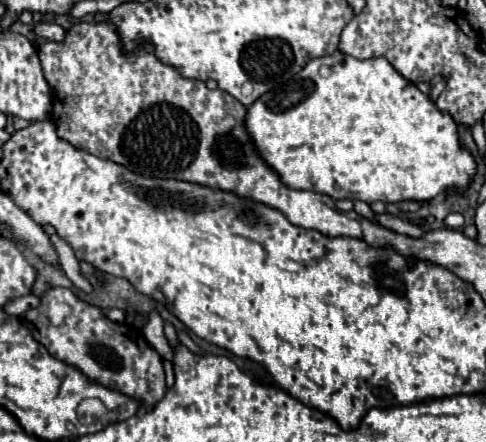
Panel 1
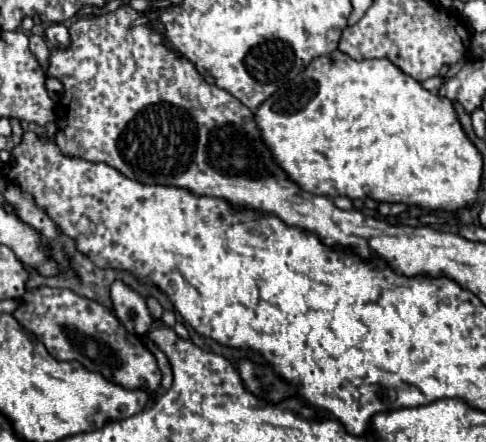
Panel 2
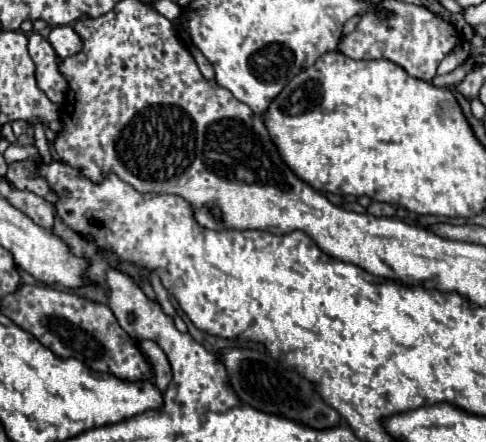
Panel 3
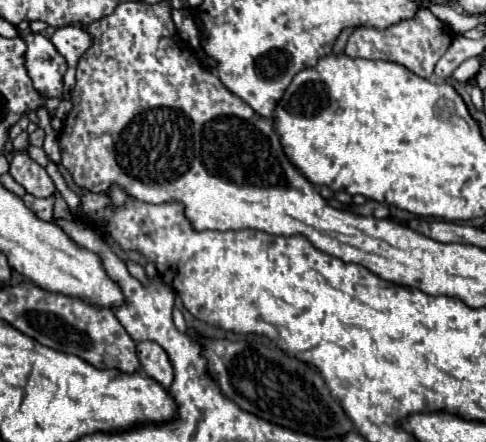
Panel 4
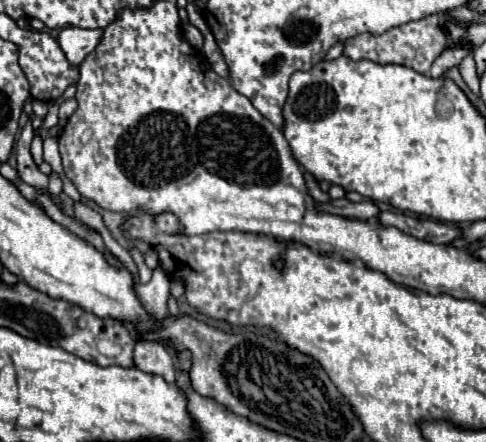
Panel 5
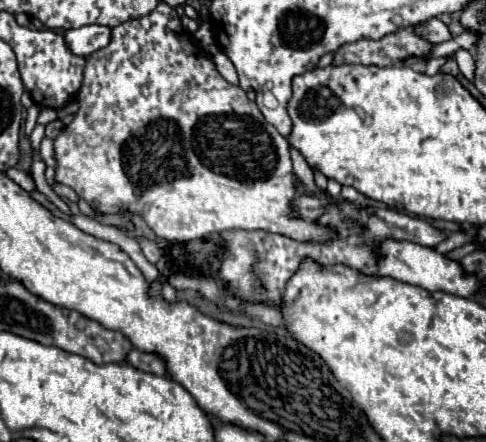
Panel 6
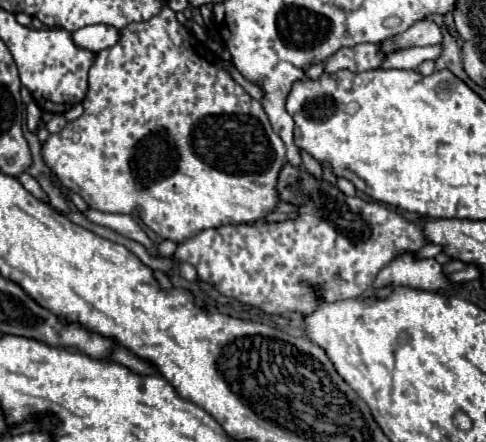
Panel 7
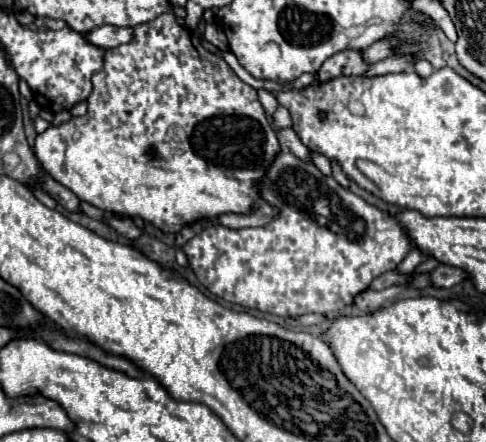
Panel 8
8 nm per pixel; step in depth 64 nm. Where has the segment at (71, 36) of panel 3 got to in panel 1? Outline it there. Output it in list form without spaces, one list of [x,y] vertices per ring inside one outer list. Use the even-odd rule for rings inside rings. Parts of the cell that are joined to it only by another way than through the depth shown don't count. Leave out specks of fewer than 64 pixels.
[[[42,22],[42,24],[38,24],[38,26],[36,26],[36,34],[38,34],[40,38],[52,40],[52,42],[62,42],[64,36],[66,36],[64,28],[58,26],[58,24],[54,24],[54,22]]]

